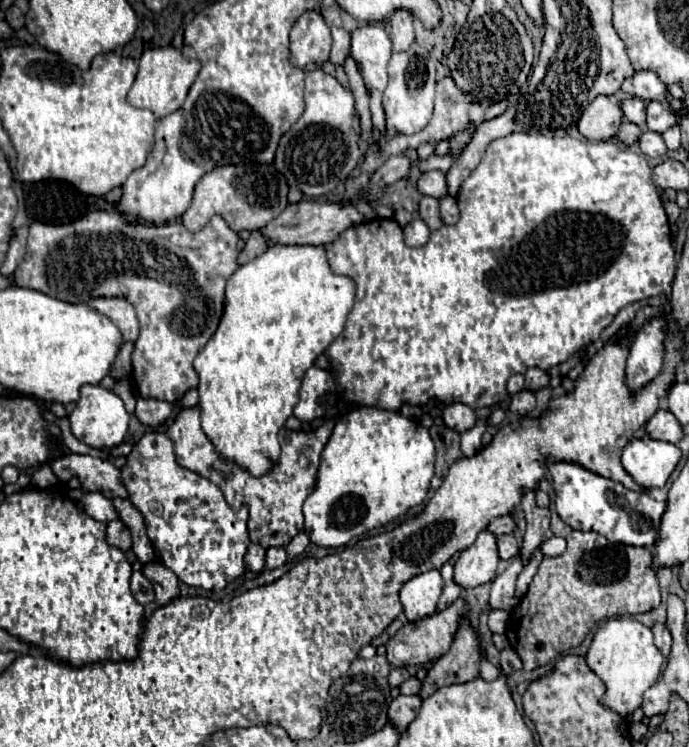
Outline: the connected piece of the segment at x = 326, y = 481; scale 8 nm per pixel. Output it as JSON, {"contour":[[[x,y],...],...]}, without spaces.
{"contour":[[[357,407],[333,429],[323,453],[317,487],[303,505],[305,533],[319,547],[343,547],[351,539],[405,515],[429,493],[435,445],[429,431],[397,411]]]}

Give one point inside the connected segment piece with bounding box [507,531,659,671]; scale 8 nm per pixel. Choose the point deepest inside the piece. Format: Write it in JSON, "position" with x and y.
{"position":[594,579]}

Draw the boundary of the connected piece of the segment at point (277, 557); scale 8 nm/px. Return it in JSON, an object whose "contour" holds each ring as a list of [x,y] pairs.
{"contour":[[[283,547],[267,549],[267,569],[277,569],[287,561],[287,551]]]}

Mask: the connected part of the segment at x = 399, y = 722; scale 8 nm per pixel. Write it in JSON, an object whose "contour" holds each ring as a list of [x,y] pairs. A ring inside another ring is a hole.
{"contour":[[[399,695],[397,699],[393,699],[393,703],[389,705],[389,719],[391,719],[391,723],[399,731],[405,731],[409,727],[409,723],[417,717],[421,701],[423,699],[419,695],[411,695],[411,697]]]}

